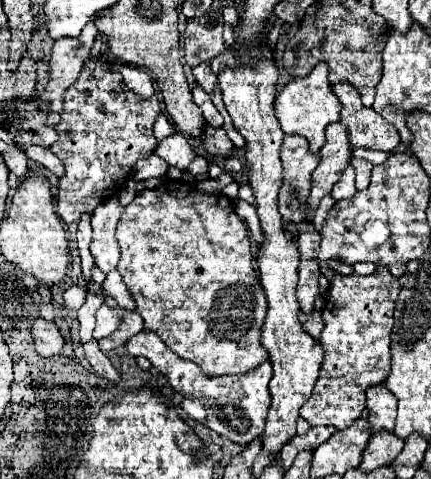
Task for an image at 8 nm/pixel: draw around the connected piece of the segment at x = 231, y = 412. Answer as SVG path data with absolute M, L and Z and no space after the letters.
M140 331L136 333L128 343L126 349L134 357L146 357L162 375L168 377L174 391L178 391L184 397L202 397L208 405L208 427L220 435L226 435L230 441L248 445L264 431L266 413L270 407L270 393L268 383L272 379L272 365L266 361L258 369L246 373L246 375L222 375L222 377L206 377L200 367L192 361L180 359L176 353L172 353L164 341L154 331Z

